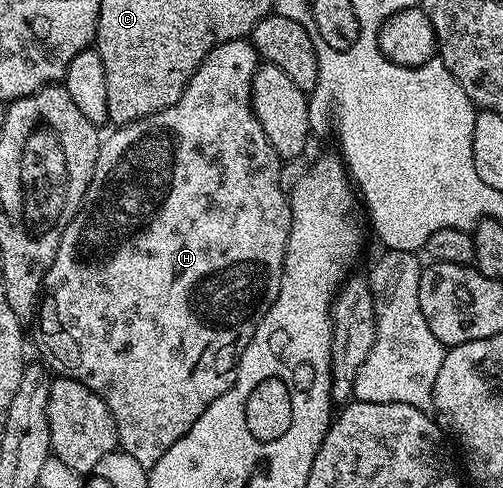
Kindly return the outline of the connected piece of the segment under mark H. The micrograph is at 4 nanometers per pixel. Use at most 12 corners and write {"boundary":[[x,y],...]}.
{"boundary":[[252,41],[101,140],[44,365],[154,466],[283,276]]}

